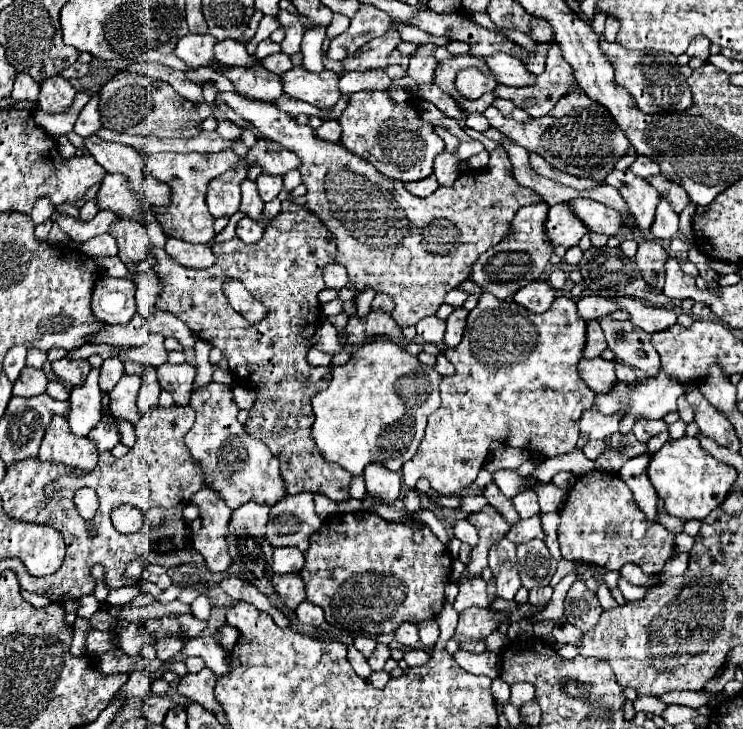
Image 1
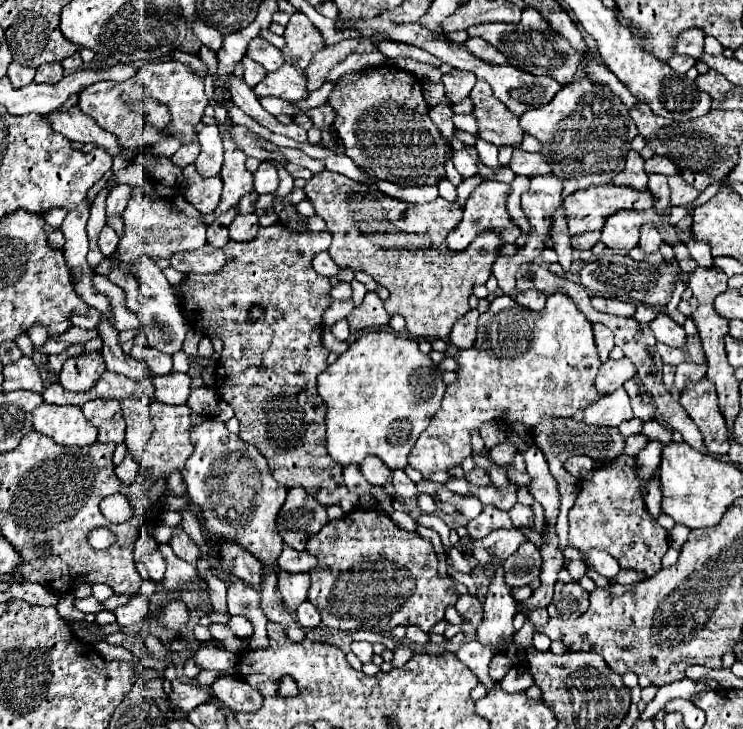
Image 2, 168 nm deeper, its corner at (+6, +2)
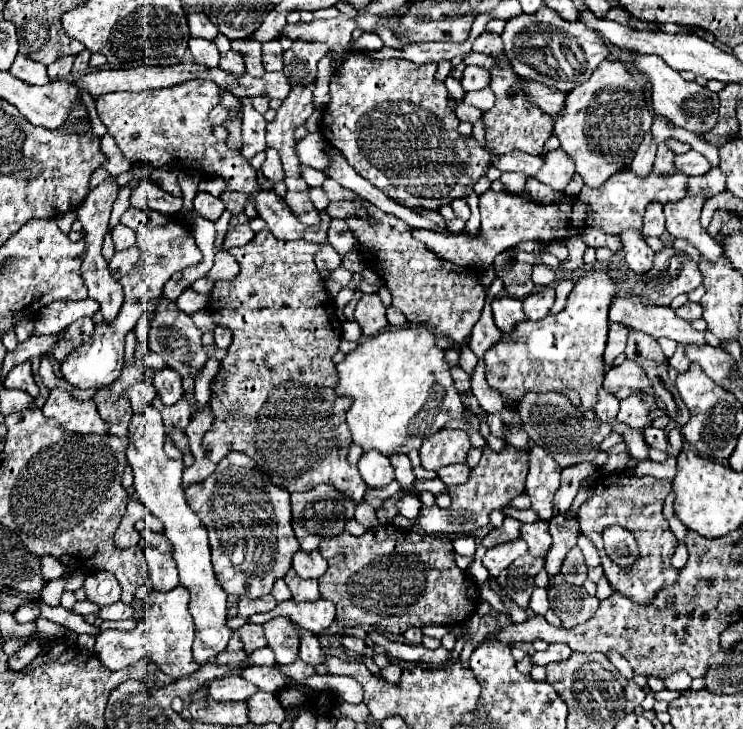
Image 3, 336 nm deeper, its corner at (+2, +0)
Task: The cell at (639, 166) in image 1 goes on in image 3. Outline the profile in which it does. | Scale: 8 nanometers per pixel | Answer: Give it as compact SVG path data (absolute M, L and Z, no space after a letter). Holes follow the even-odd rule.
M689 150L687 154L679 154L675 156L675 170L683 170L689 176L699 176L705 174L711 168L709 160L705 156L701 156L695 150Z

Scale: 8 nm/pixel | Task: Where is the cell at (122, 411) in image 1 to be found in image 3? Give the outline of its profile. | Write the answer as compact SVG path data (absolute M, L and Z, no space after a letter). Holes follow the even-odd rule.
M149 406L143 414L133 414L129 424L129 446L127 446L127 462L133 468L133 487L139 500L155 514L163 526L165 536L173 544L173 558L179 568L179 580L191 592L189 612L195 620L195 642L193 642L193 658L199 664L211 664L219 652L223 652L233 634L227 628L227 594L221 590L215 580L215 572L211 566L211 550L207 540L207 528L201 524L199 516L185 504L185 494L181 486L183 460L171 460L165 450L165 432L161 414Z

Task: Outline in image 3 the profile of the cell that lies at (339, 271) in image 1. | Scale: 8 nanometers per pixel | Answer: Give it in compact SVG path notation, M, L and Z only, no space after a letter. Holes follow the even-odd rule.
M323 244L315 254L315 264L319 270L337 270L341 266L341 256L331 244Z

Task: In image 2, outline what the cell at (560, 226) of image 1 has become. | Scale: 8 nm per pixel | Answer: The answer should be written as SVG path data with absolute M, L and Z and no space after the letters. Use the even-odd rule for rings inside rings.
M601 184L601 186L589 186L587 190L577 190L571 196L565 198L563 202L563 210L565 210L565 222L569 228L569 236L575 238L579 234L585 232L593 232L593 230L601 230L605 216L629 208L629 210L647 210L653 206L653 196L649 192L637 192L633 188L625 188L625 186L613 186L613 184Z

